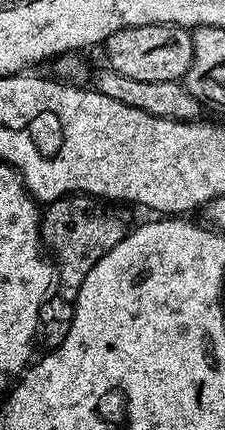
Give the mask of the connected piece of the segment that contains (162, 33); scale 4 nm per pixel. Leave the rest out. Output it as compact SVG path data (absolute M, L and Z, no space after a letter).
M145 24L116 30L116 34L104 42L105 48L105 63L112 71L125 74L127 78L137 78L140 82L181 81L188 66L192 66L194 37L191 29L181 24Z

